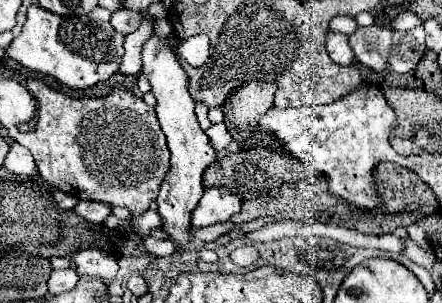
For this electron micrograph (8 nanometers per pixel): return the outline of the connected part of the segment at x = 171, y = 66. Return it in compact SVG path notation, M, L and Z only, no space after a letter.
M154 35L146 41L142 49L142 73L148 77L152 85L152 93L156 95L156 115L160 121L160 127L166 135L168 149L170 149L170 171L166 173L160 193L158 193L158 213L162 217L162 231L168 235L168 239L178 247L178 251L184 251L182 247L190 243L190 215L196 209L196 203L200 201L204 187L202 187L202 173L206 167L216 159L216 151L212 149L206 133L200 129L196 115L194 115L194 99L186 91L188 77L184 69L180 67L176 55L168 47L166 41L156 39Z

